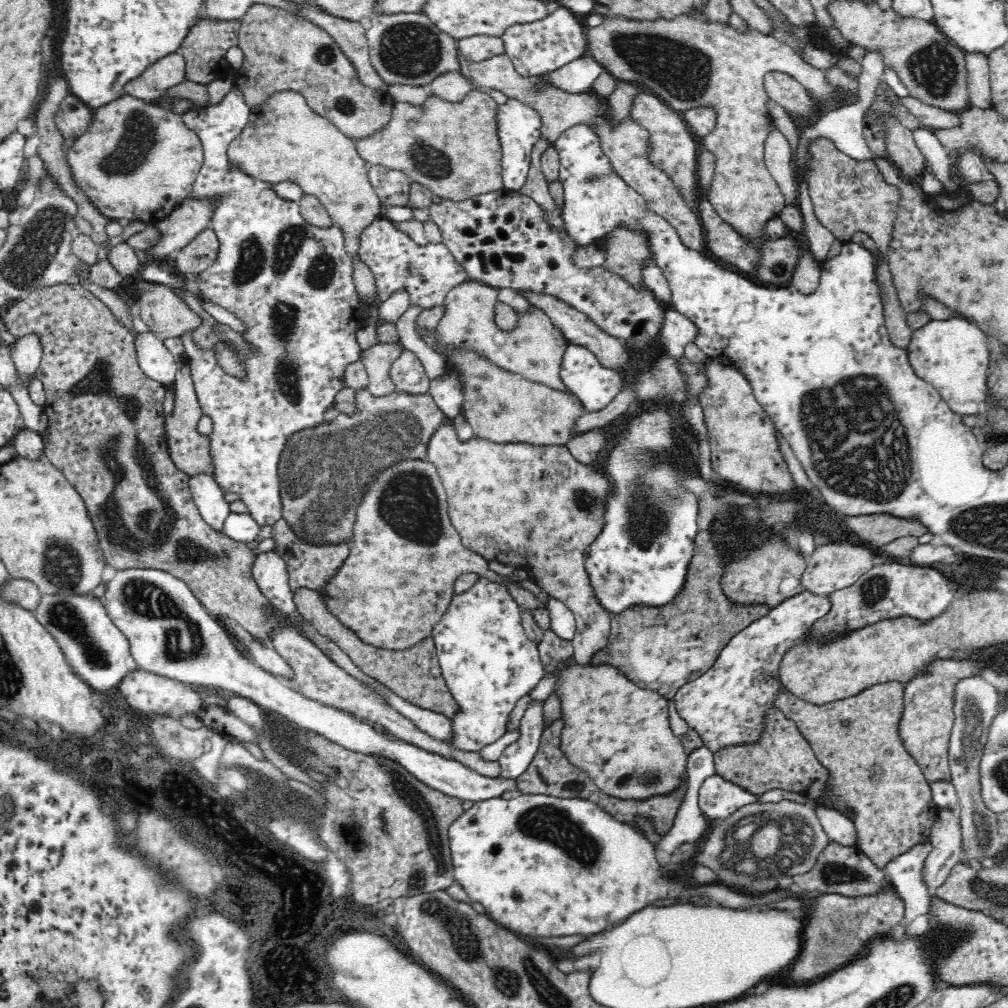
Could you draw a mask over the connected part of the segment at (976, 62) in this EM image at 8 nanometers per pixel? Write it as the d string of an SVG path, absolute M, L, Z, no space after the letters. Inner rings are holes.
M984 51L965 53L968 69L969 95L973 108L986 110L990 104L990 81L988 54Z

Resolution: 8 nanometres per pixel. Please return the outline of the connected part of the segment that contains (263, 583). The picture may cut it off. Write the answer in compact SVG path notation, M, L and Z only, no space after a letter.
M276 550L260 553L254 562L254 575L262 593L268 596L274 605L293 615L296 605L286 559Z

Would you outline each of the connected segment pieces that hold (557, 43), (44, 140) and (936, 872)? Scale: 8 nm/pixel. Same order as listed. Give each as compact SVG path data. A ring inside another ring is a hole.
M564 4L546 20L506 25L500 37L504 41L506 54L514 61L514 66L522 75L555 71L571 60L587 55L582 26L578 23L575 14Z
M55 78L52 79L47 88L48 94L45 94L46 98L36 106L37 112L35 120L38 121L38 136L39 136L39 145L36 149L37 158L41 162L45 180L52 185L52 188L64 198L67 198L74 206L76 207L77 214L82 217L90 226L92 227L94 236L92 237L93 241L110 255L112 252L112 240L110 240L110 232L107 230L106 226L113 221L107 216L104 216L98 207L92 203L88 198L88 195L78 186L76 179L74 179L74 173L72 173L72 167L70 167L70 161L68 161L67 155L67 145L63 136L60 136L60 133L56 130L56 127L53 123L53 118L56 112L58 111L59 104L62 102L62 99L69 95L69 90L67 83L64 81L65 78Z
M939 810L929 841L932 843L932 850L926 855L918 878L927 892L934 895L934 891L946 882L954 866L962 862L960 852L963 841L957 836L952 811Z

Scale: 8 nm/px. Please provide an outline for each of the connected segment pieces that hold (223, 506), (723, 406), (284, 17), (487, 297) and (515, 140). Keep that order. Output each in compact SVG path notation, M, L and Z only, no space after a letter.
M196 476L189 478L188 490L202 518L210 526L221 530L231 510L218 483L205 476Z
M724 361L708 362L708 366L710 379L712 379L712 388L700 398L699 404L703 410L711 450L709 459L715 473L722 480L740 484L748 491L792 492L796 484L791 479L786 463L778 454L771 419L765 414L762 405L754 396L752 386L747 383L742 374L728 367Z
M252 3L248 7L240 25L238 46L244 52L244 62L236 83L244 93L249 107L262 102L267 94L278 92L279 89L297 89L306 97L314 111L333 121L343 133L354 139L366 138L390 120L389 112L395 103L393 96L365 86L353 60L346 56L340 45L324 29L306 22L284 7L258 3Z
M466 281L447 294L443 305L443 316L430 340L434 349L448 365L454 365L464 353L488 361L503 371L523 376L526 380L546 386L564 389L559 383L558 369L566 351L567 340L554 327L548 316L537 310L522 318L516 331L504 332L496 323L497 291L478 282Z
M509 100L498 108L498 121L501 124L502 143L501 177L503 188L520 191L529 174L532 149L539 140L539 120L534 111L515 100Z

